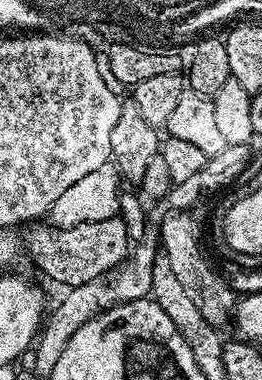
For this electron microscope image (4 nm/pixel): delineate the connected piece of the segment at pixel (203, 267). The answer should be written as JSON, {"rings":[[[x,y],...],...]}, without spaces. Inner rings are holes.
{"rings":[[[169,213],[161,223],[160,250],[163,252],[163,258],[171,261],[175,278],[183,284],[187,297],[195,301],[199,313],[203,313],[208,323],[221,325],[228,315],[230,318],[234,314],[238,296],[233,295],[232,289],[225,284],[224,277],[209,264],[208,257],[201,252],[201,247],[197,244],[197,238],[201,235],[201,223],[193,215],[195,214]]]}

